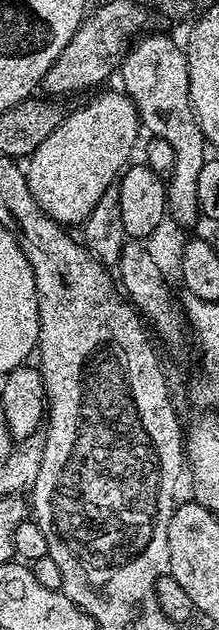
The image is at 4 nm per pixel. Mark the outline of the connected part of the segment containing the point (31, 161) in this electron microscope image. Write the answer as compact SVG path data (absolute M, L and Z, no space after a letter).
M123 92L100 94L89 106L81 110L65 113L62 124L38 144L38 148L26 159L28 187L36 203L47 212L55 222L65 228L79 227L94 212L98 200L117 181L118 175L129 165L128 157L136 146L136 133L141 133L140 117L131 98Z

